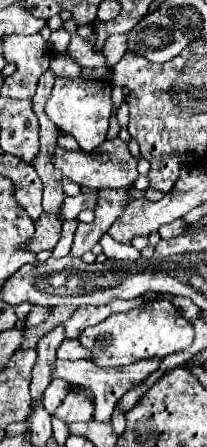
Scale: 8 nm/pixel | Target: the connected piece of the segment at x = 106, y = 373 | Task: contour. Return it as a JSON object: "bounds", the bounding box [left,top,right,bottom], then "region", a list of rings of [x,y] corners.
{"bounds":[53,359,159,421],"region":[[[55,359],[53,363],[53,377],[55,379],[65,379],[69,385],[77,385],[77,387],[85,387],[93,393],[93,403],[95,403],[95,419],[97,421],[109,421],[111,413],[113,413],[113,405],[121,399],[121,395],[135,383],[141,383],[149,373],[153,373],[159,367],[159,359],[149,359],[145,363],[133,363],[133,365],[125,365],[125,367],[97,367],[93,363],[89,363],[87,359],[79,359],[79,361],[63,361],[63,359]]]}

